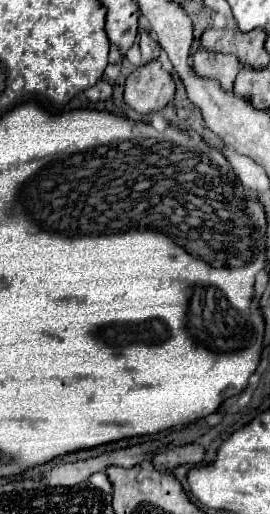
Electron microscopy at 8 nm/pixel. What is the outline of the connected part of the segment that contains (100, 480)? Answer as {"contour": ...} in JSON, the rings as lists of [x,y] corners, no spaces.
{"contour":[[[95,472],[95,474],[91,474],[91,476],[89,476],[89,482],[93,482],[93,484],[95,484],[97,488],[101,488],[103,492],[111,494],[111,482],[107,480],[105,472]]]}

